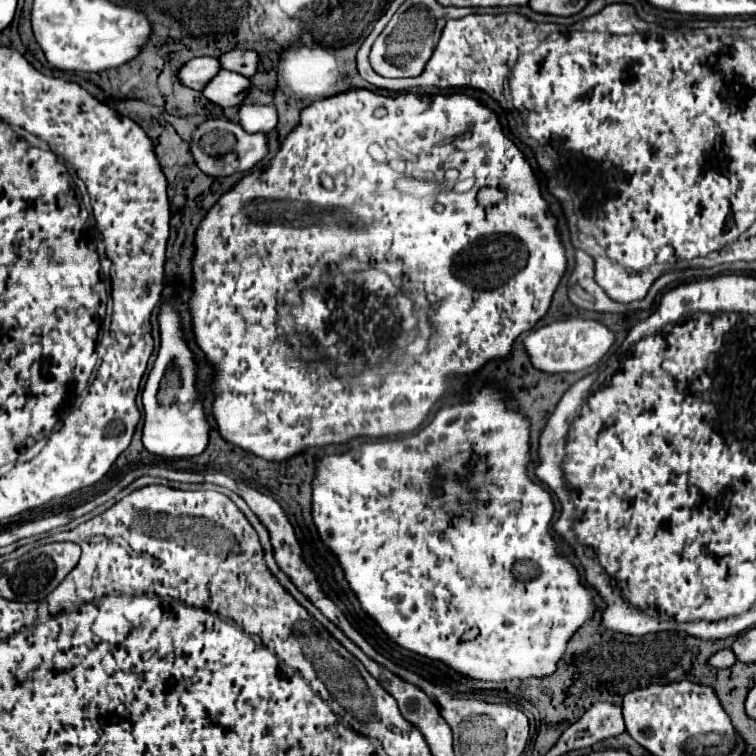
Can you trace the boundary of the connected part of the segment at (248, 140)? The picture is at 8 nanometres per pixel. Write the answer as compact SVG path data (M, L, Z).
M210 118L196 126L190 140L190 152L198 168L208 176L230 176L234 172L248 172L268 152L264 134L248 134L236 122L226 118Z

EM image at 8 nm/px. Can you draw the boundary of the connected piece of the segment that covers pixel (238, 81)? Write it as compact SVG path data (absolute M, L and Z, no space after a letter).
M220 70L204 88L202 94L210 102L226 108L226 106L238 106L246 92L250 90L250 80L242 74L234 74L228 70Z

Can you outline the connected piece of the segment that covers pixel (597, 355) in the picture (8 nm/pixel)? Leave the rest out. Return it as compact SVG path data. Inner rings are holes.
M568 318L568 320L546 324L530 332L524 340L524 348L538 370L556 374L556 372L584 370L596 364L608 352L612 342L614 342L614 334L604 324L590 318Z

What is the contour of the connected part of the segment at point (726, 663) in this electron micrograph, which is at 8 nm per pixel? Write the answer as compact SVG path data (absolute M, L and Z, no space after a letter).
M718 650L716 654L712 654L708 658L708 664L714 668L730 668L734 662L736 662L736 658L734 658L732 650Z

